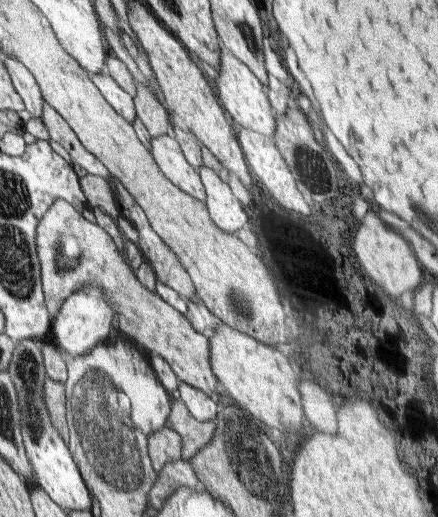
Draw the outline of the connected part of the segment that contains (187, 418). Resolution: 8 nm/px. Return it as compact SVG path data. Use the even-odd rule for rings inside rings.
M172 399L172 412L165 427L176 431L182 438L184 461L190 461L201 447L209 445L216 426L215 420L197 420L180 399Z

